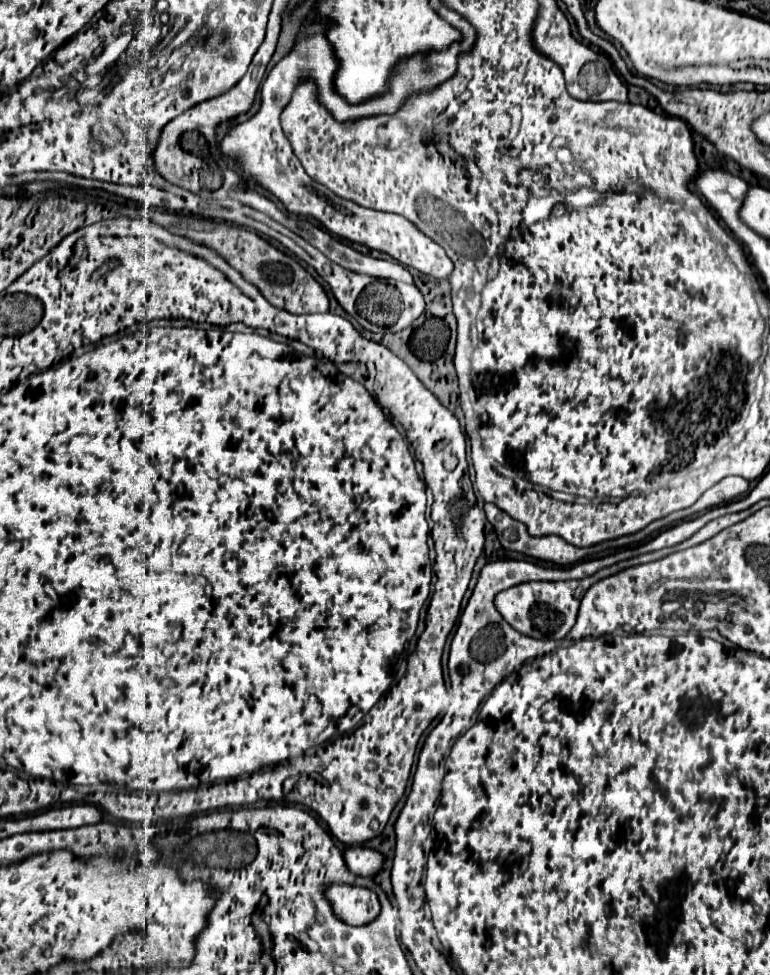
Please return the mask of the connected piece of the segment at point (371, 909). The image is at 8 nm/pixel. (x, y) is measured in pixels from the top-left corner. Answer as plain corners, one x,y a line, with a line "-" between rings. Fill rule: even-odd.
331,884
325,892
331,910
349,926
363,926
373,922
379,912
379,900
373,890
351,884

